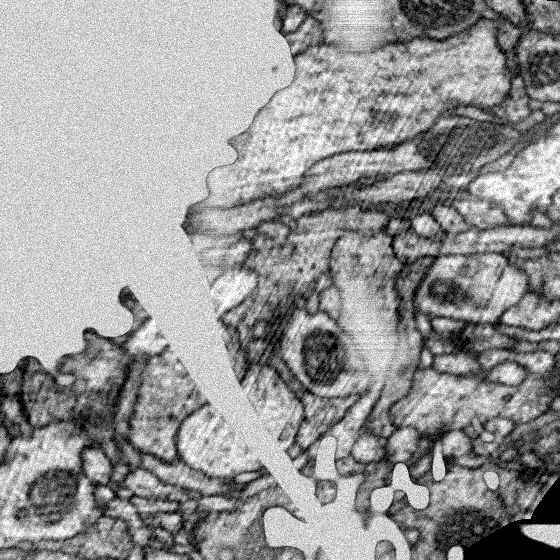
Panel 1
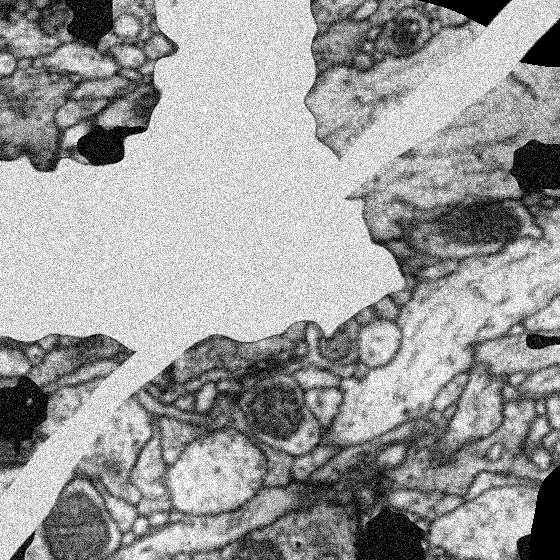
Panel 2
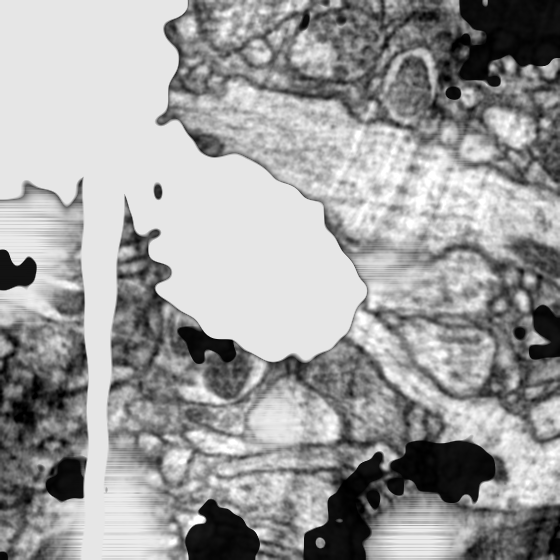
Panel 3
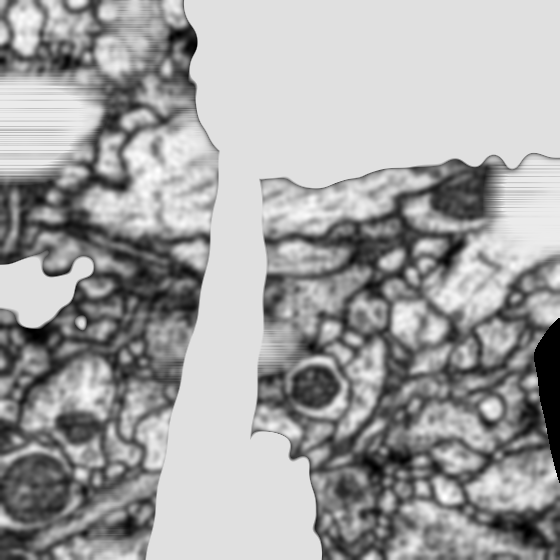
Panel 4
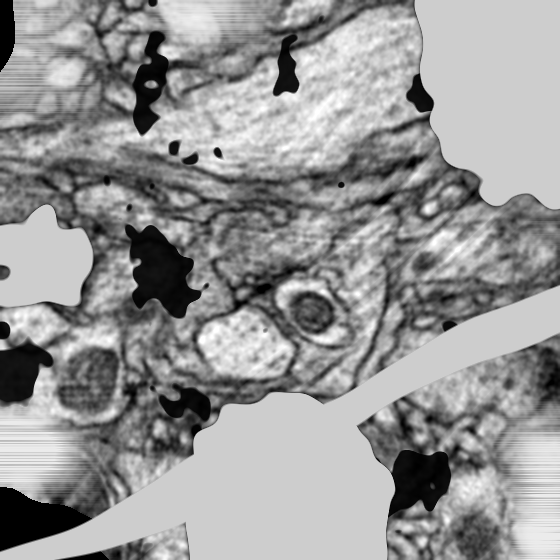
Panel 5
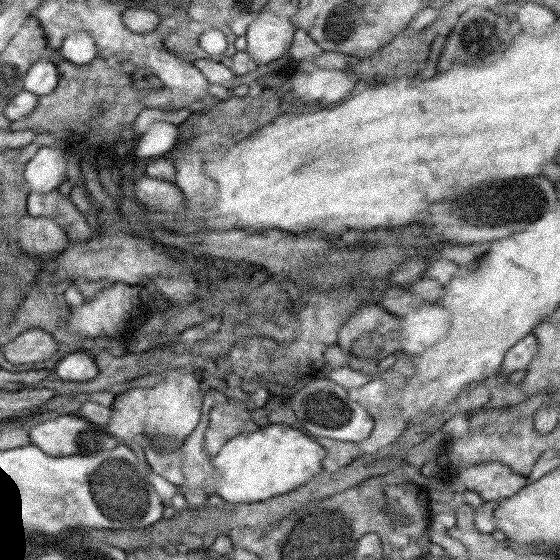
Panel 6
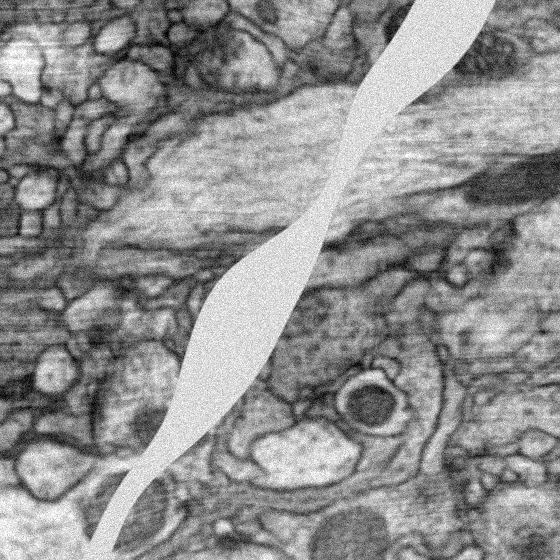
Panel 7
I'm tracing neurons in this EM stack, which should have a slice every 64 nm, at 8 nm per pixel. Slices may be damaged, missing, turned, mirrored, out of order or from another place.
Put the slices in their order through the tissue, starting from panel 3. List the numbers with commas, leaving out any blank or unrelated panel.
3, 1, 5, 7, 4, 6, 2

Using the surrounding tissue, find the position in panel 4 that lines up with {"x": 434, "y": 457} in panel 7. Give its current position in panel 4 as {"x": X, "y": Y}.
{"x": 359, "y": 452}

